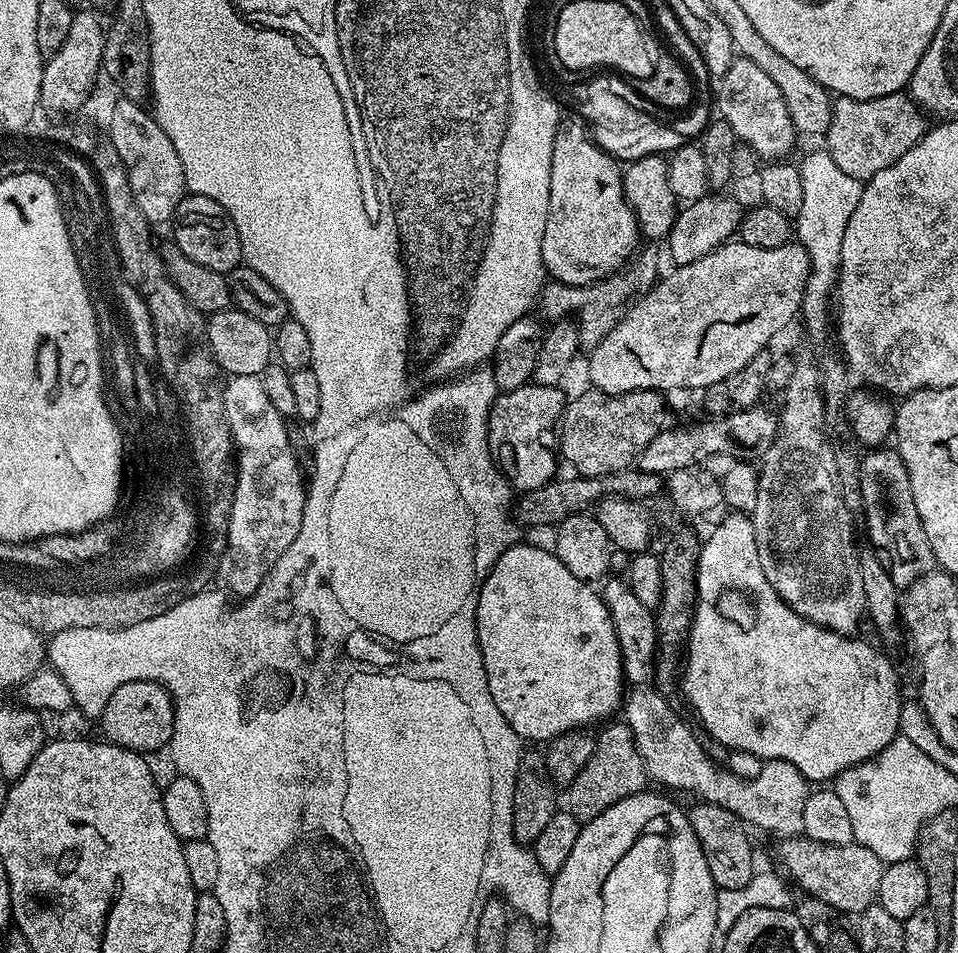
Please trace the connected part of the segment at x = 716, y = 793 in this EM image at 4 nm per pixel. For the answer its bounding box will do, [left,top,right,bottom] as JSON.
[622,686,810,838]

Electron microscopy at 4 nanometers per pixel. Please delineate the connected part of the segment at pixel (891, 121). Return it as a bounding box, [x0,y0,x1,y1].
[826,92,925,182]

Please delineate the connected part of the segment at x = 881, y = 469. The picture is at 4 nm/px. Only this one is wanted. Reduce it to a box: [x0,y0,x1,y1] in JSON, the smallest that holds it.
[860,446,937,590]

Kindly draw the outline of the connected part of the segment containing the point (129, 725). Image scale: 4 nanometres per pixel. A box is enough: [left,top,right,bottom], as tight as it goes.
[100,680,174,754]

